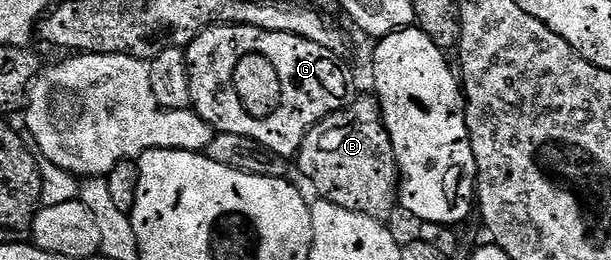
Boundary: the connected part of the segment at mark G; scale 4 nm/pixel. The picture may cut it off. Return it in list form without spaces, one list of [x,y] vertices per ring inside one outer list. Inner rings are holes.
[[[209,26],[208,29],[204,30],[203,33],[197,35],[195,39],[191,42],[189,46],[185,49],[187,54],[187,70],[189,71],[189,91],[191,92],[191,108],[195,110],[195,113],[205,119],[205,123],[209,123],[211,128],[215,130],[216,133],[228,133],[229,135],[241,135],[245,139],[253,139],[256,143],[261,146],[261,148],[266,149],[268,153],[274,153],[275,156],[284,159],[295,159],[298,158],[299,148],[301,143],[305,139],[305,135],[309,130],[311,130],[314,125],[321,123],[325,118],[331,113],[336,113],[338,109],[347,108],[349,102],[352,100],[353,92],[351,93],[351,85],[347,82],[347,73],[342,69],[340,58],[336,57],[325,47],[319,46],[317,43],[310,42],[309,39],[298,37],[291,33],[278,33],[277,31],[267,31],[263,29],[258,29],[257,27],[251,26]],[[249,51],[265,51],[267,55],[281,55],[281,77],[283,77],[283,85],[277,87],[277,101],[273,101],[273,115],[271,119],[267,121],[267,115],[257,115],[255,117],[249,117],[249,93],[241,93],[241,87],[243,89],[249,89],[249,81],[247,85],[239,85],[239,55],[247,55]]]

